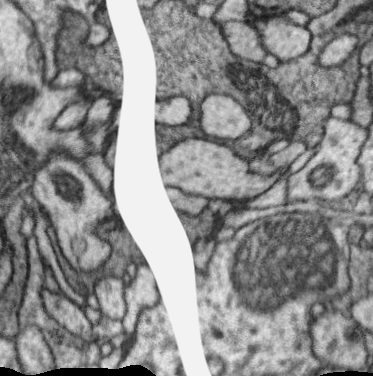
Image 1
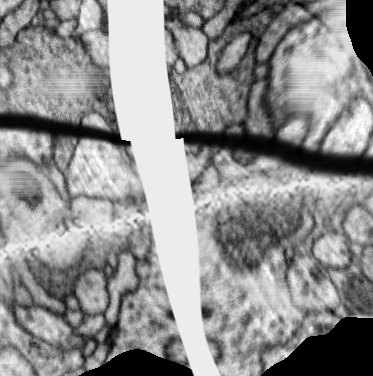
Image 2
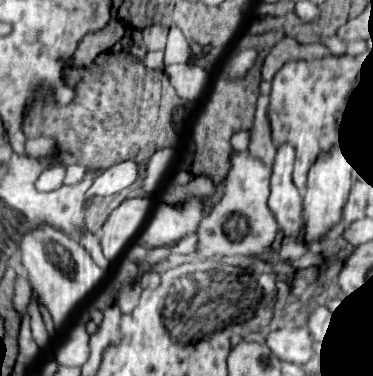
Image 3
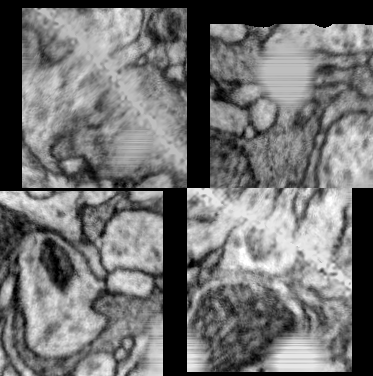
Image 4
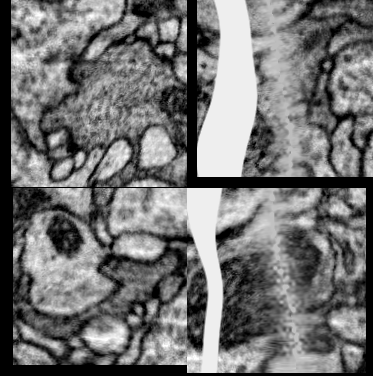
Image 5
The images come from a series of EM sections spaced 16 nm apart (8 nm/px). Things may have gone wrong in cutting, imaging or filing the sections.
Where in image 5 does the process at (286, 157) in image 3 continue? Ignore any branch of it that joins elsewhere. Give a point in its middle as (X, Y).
(345, 157)

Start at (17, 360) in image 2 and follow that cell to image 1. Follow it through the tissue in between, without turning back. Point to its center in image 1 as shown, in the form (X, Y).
(37, 362)

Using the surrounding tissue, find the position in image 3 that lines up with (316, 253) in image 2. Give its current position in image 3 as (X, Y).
(270, 343)

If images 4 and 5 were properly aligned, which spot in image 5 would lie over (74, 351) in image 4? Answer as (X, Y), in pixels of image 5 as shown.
(79, 310)

